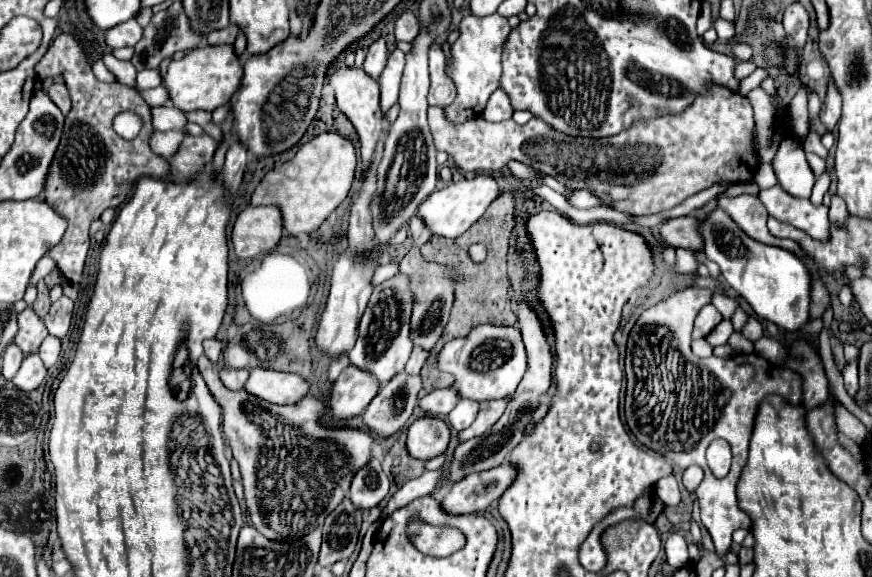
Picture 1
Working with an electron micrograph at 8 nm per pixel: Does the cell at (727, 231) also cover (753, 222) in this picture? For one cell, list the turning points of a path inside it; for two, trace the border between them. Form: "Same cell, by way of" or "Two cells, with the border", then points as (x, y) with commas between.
Two cells, with the border (719, 208), (722, 208), (731, 217), (731, 220), (754, 241), (794, 252), (803, 258)

